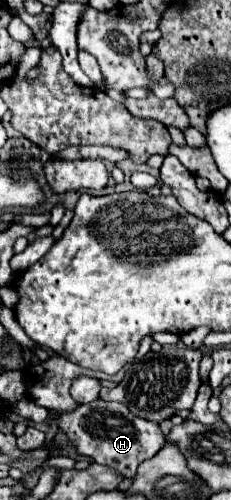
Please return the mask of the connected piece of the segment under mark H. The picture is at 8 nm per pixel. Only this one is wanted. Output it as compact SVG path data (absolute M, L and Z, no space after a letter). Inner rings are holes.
M99 398L95 402L77 406L73 412L61 414L57 420L79 454L93 458L97 464L115 468L125 478L131 478L137 472L137 466L143 460L153 458L165 444L165 436L155 422L137 418L121 402L105 402Z

